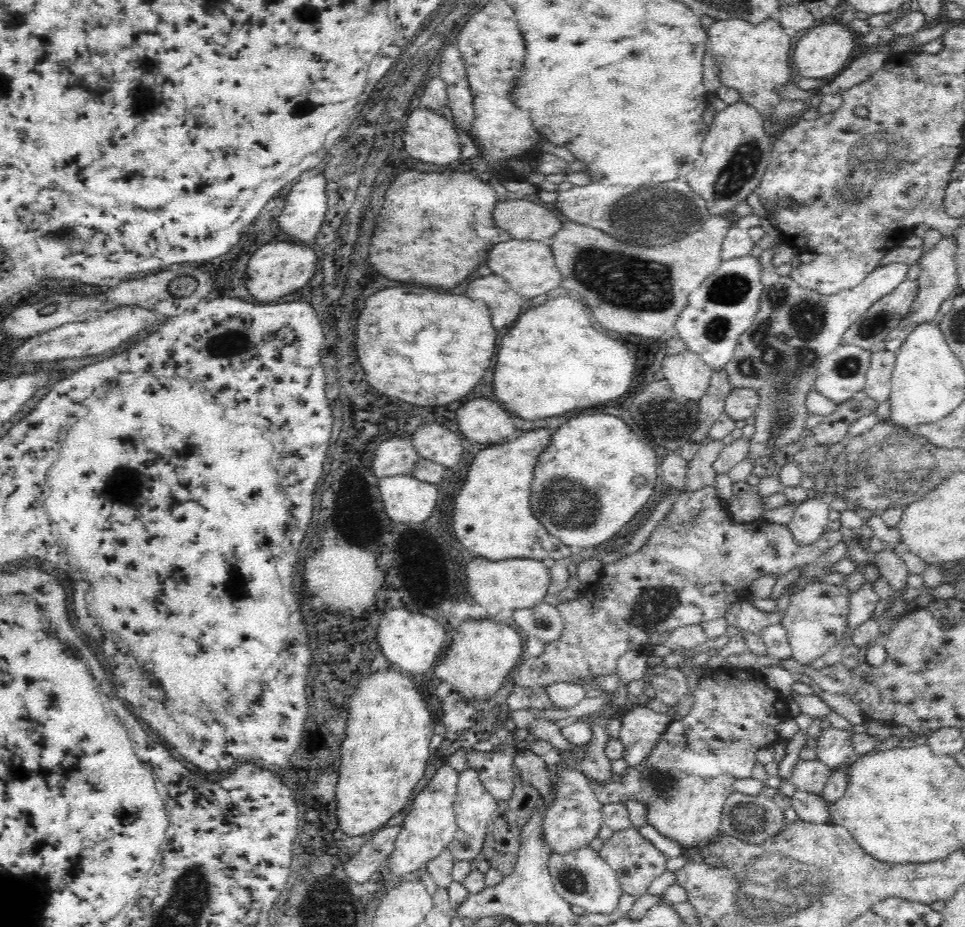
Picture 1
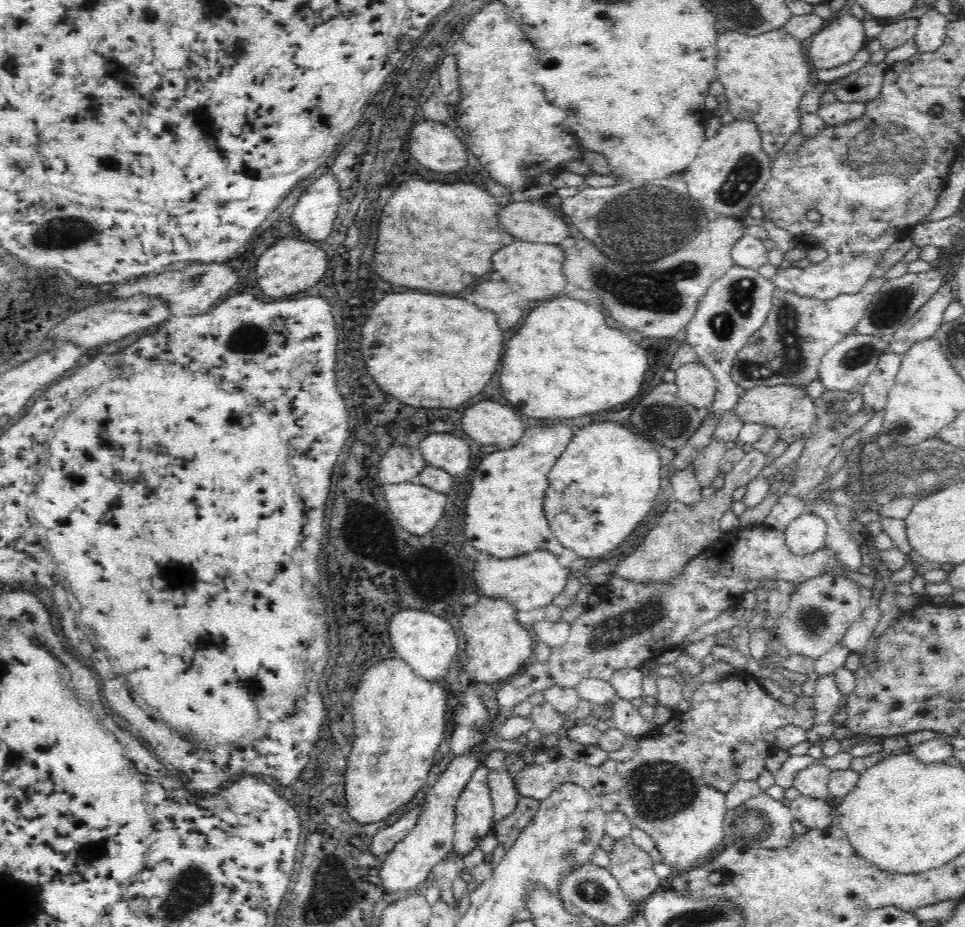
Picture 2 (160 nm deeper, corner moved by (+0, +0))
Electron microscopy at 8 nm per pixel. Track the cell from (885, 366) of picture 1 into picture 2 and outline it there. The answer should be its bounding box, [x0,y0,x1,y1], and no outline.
[860,351,902,411]

